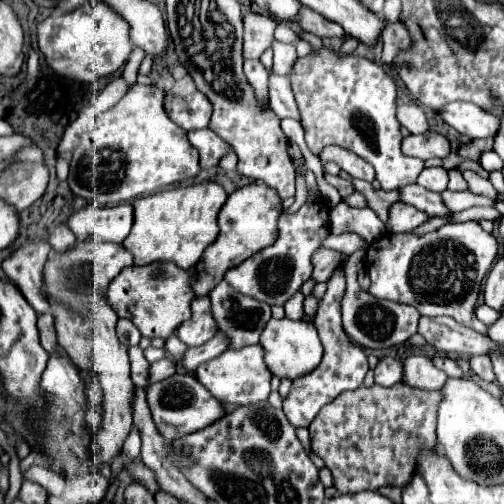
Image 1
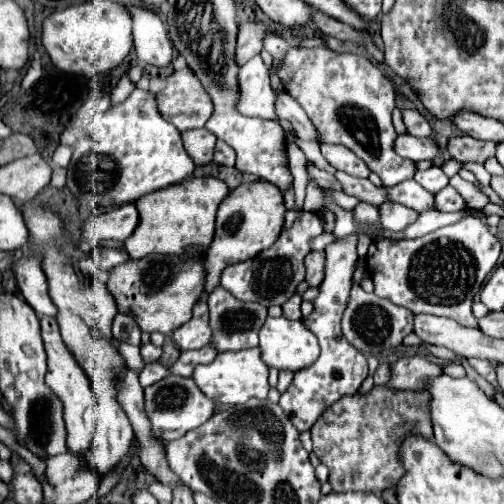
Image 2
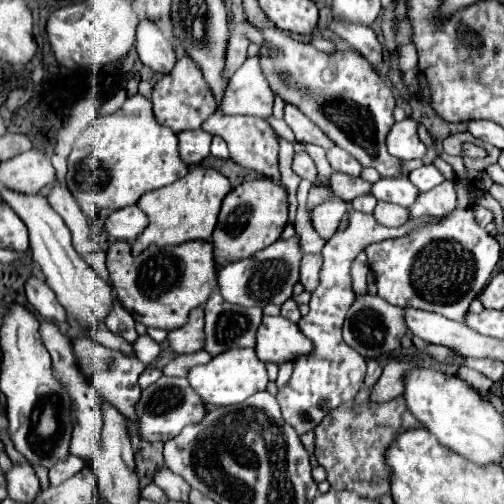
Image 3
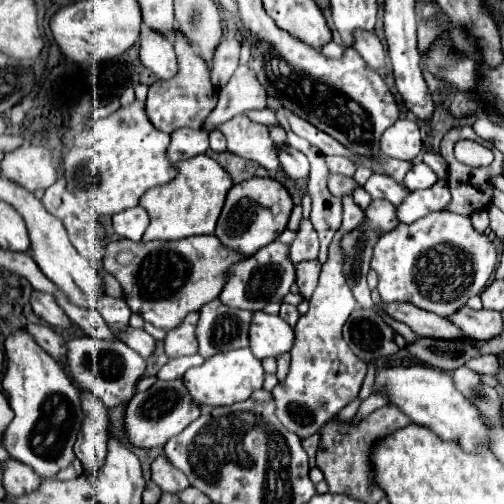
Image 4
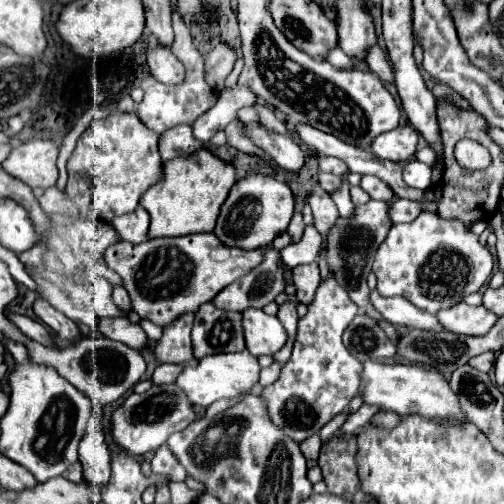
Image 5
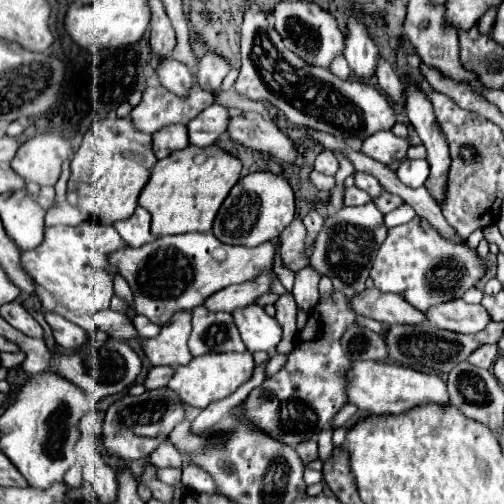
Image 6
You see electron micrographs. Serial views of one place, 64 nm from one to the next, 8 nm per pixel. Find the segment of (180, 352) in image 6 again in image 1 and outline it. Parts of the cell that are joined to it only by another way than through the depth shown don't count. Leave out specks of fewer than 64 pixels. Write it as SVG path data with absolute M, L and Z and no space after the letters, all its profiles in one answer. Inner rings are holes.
M200 296L192 300L192 318L178 326L176 336L186 346L200 346L208 342L218 332L216 322L210 312L210 300L208 296Z

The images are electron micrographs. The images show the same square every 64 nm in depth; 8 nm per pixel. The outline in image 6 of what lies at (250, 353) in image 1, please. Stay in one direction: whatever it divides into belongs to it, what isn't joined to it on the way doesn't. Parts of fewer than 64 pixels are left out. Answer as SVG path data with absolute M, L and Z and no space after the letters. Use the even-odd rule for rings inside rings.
M226 352L226 354L204 354L194 356L190 364L178 366L172 380L168 382L168 388L180 396L180 400L188 406L206 408L208 404L222 400L230 396L242 382L246 382L252 376L254 360L250 352Z

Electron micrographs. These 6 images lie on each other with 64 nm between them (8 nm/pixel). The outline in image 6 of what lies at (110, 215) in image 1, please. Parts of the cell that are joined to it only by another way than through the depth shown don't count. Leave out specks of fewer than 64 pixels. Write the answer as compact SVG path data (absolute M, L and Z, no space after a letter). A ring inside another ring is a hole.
M140 206L136 208L136 212L130 218L114 224L114 228L132 246L142 246L142 244L148 244L148 242L156 240L156 236L152 236L152 232L150 232L148 210L140 208Z

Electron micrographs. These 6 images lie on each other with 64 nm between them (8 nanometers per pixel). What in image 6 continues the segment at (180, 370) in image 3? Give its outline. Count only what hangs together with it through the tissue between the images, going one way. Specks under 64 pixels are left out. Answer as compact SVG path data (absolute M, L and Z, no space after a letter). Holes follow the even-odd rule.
M154 366L144 380L144 388L146 390L164 388L168 384L168 380L172 378L172 374L174 374L174 368L170 368L170 366Z

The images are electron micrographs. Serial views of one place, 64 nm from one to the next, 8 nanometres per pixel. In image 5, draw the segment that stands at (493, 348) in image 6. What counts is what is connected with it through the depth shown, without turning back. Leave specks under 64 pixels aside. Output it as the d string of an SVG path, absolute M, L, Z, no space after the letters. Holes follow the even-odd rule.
M484 352L482 356L474 356L468 364L478 368L480 372L490 372L494 368L494 362L496 362L496 354L494 352Z

